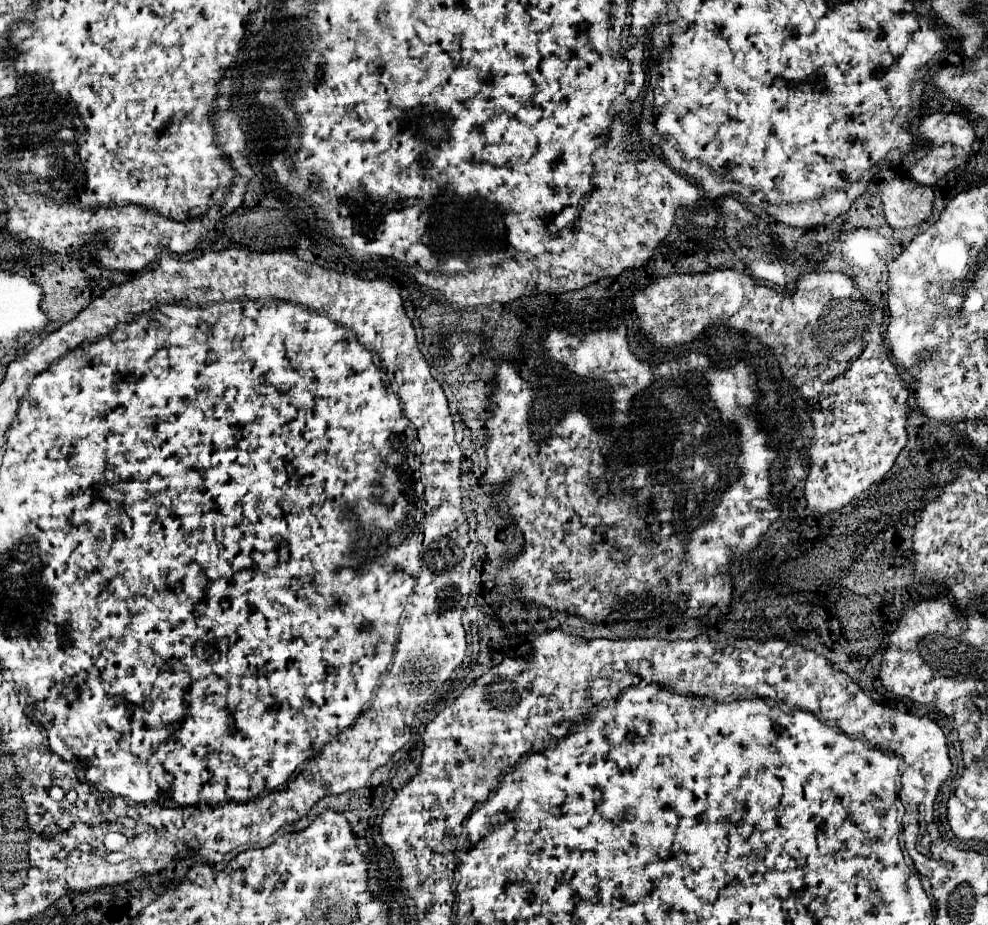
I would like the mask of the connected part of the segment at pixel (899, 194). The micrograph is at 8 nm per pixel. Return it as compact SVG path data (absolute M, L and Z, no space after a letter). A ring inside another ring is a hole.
M890 180L882 184L886 222L892 228L908 228L926 222L934 210L934 192L914 180Z

